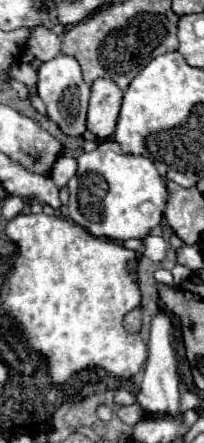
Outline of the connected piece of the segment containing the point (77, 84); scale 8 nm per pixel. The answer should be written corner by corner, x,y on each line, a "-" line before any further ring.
63,53
57,55
53,61
41,63
39,67
39,97
47,107
47,117
61,129
63,135
69,137
83,137
87,131
87,105
89,105
89,85
81,77
81,69
73,57
65,57

